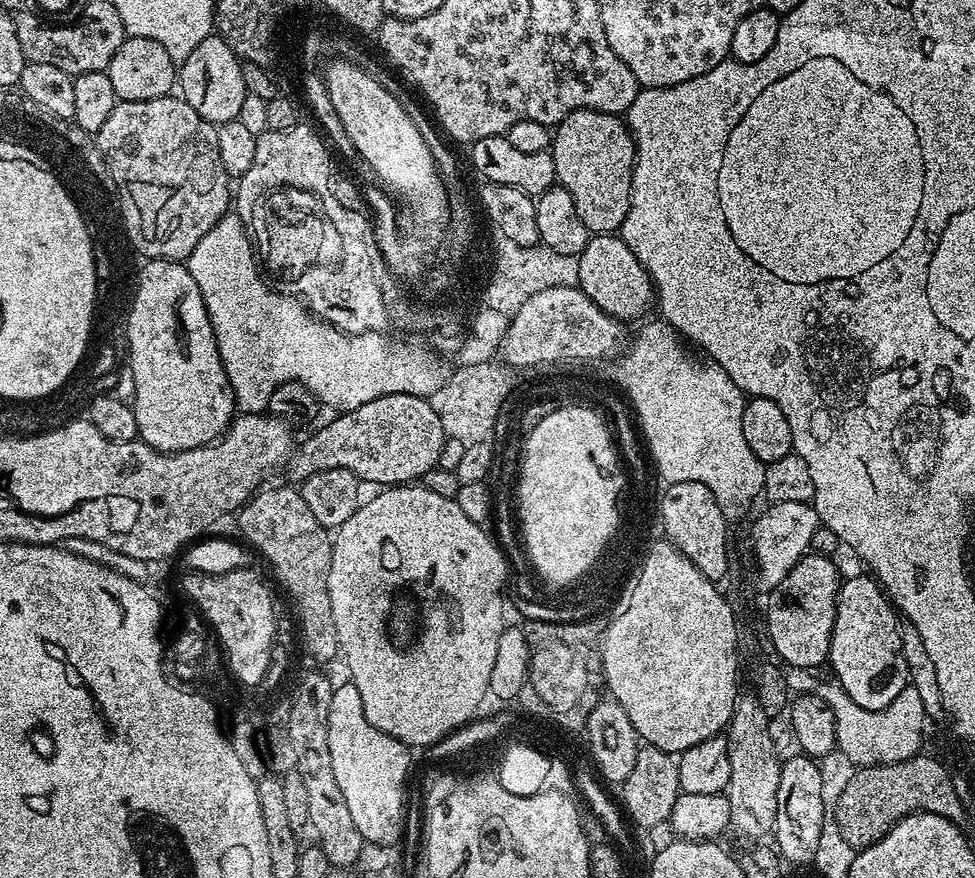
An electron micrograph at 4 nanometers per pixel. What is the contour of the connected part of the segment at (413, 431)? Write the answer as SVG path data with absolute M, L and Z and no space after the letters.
M386 394L382 398L374 398L374 402L366 402L366 406L358 406L349 412L333 415L329 424L324 424L313 436L293 447L287 461L288 476L292 482L303 482L322 470L350 470L365 485L376 486L408 486L423 478L431 468L437 467L445 442L443 424L438 414L431 408L431 402L423 396L410 394Z

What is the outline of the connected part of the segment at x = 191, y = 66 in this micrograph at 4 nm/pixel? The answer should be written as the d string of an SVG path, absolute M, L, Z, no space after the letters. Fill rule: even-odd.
M217 34L207 36L179 65L178 92L183 100L202 118L211 124L222 125L236 119L238 110L242 110L242 98L248 96L246 82L242 78L242 60L234 50Z

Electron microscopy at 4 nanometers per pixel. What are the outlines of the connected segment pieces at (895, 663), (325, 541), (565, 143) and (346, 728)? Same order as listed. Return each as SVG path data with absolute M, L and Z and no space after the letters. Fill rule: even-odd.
M871 575L845 579L836 591L836 617L828 660L846 694L868 711L892 706L898 694L910 684L899 623L897 609Z
M295 487L267 488L257 491L239 509L240 532L256 552L260 551L268 559L277 582L288 591L288 596L292 599L294 620L304 620L304 635L298 638L300 644L308 640L308 647L304 652L316 660L332 660L335 656L337 659L340 643L328 589L332 557L329 529L323 528L318 518L310 514L310 506L306 506Z
M589 108L574 110L555 125L550 151L559 187L570 190L574 206L578 206L578 218L586 222L589 233L619 233L622 222L628 216L632 197L632 167L636 164L636 139L632 137L625 117L615 112L595 112Z
M337 683L330 698L328 719L330 758L334 758L334 779L346 798L358 834L369 844L399 845L404 832L404 783L408 780L410 749L401 740L370 726L358 686Z

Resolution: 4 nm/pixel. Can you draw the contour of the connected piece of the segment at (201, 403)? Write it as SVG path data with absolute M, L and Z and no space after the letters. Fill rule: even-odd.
M149 260L149 266L143 268L135 311L132 312L131 339L132 350L126 355L126 364L134 374L136 387L131 405L137 437L159 452L185 452L219 440L234 419L234 401L202 290L198 290L198 282L194 282L194 274L190 274L187 263Z

